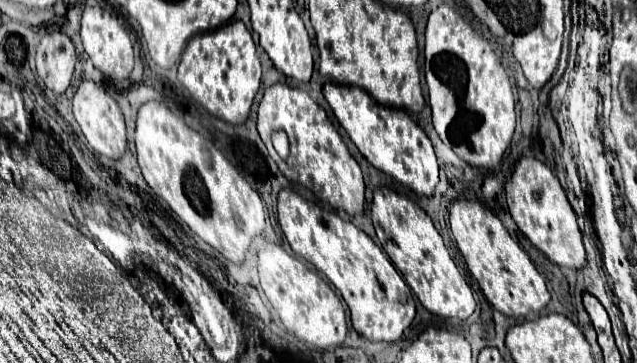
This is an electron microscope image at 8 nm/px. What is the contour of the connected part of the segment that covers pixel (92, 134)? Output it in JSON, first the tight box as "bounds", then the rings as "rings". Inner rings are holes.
{"bounds":[73,80,127,160],"rings":[[[91,80],[81,82],[75,96],[73,96],[73,116],[75,116],[83,136],[87,138],[89,146],[95,152],[99,152],[99,154],[103,154],[103,156],[107,156],[111,160],[119,160],[125,154],[125,148],[127,148],[125,120],[123,120],[119,104],[105,92],[105,88],[97,86]]]}

